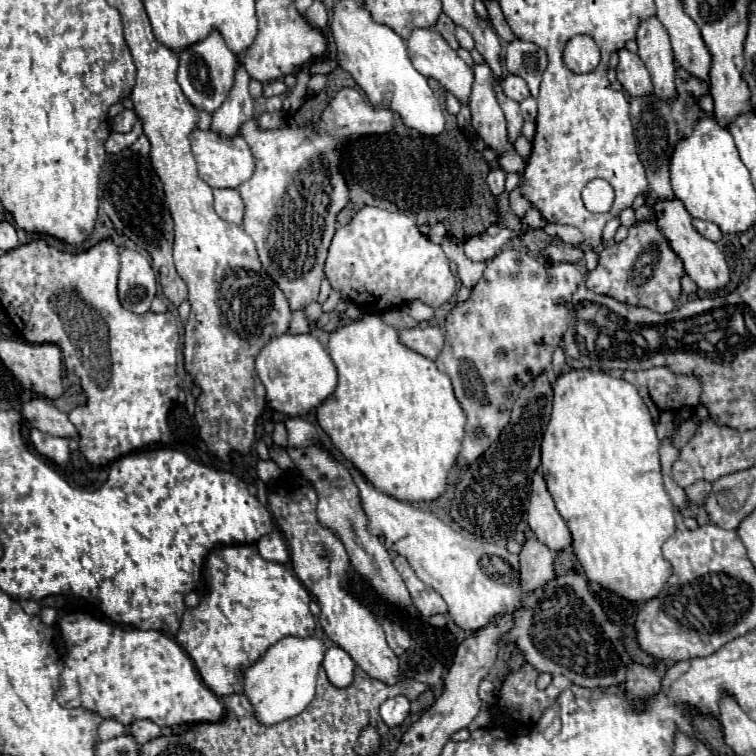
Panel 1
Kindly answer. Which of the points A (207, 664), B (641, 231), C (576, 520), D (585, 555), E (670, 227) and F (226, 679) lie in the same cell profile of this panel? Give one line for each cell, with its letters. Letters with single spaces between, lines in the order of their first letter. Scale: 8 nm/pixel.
A F
B
C D
E

